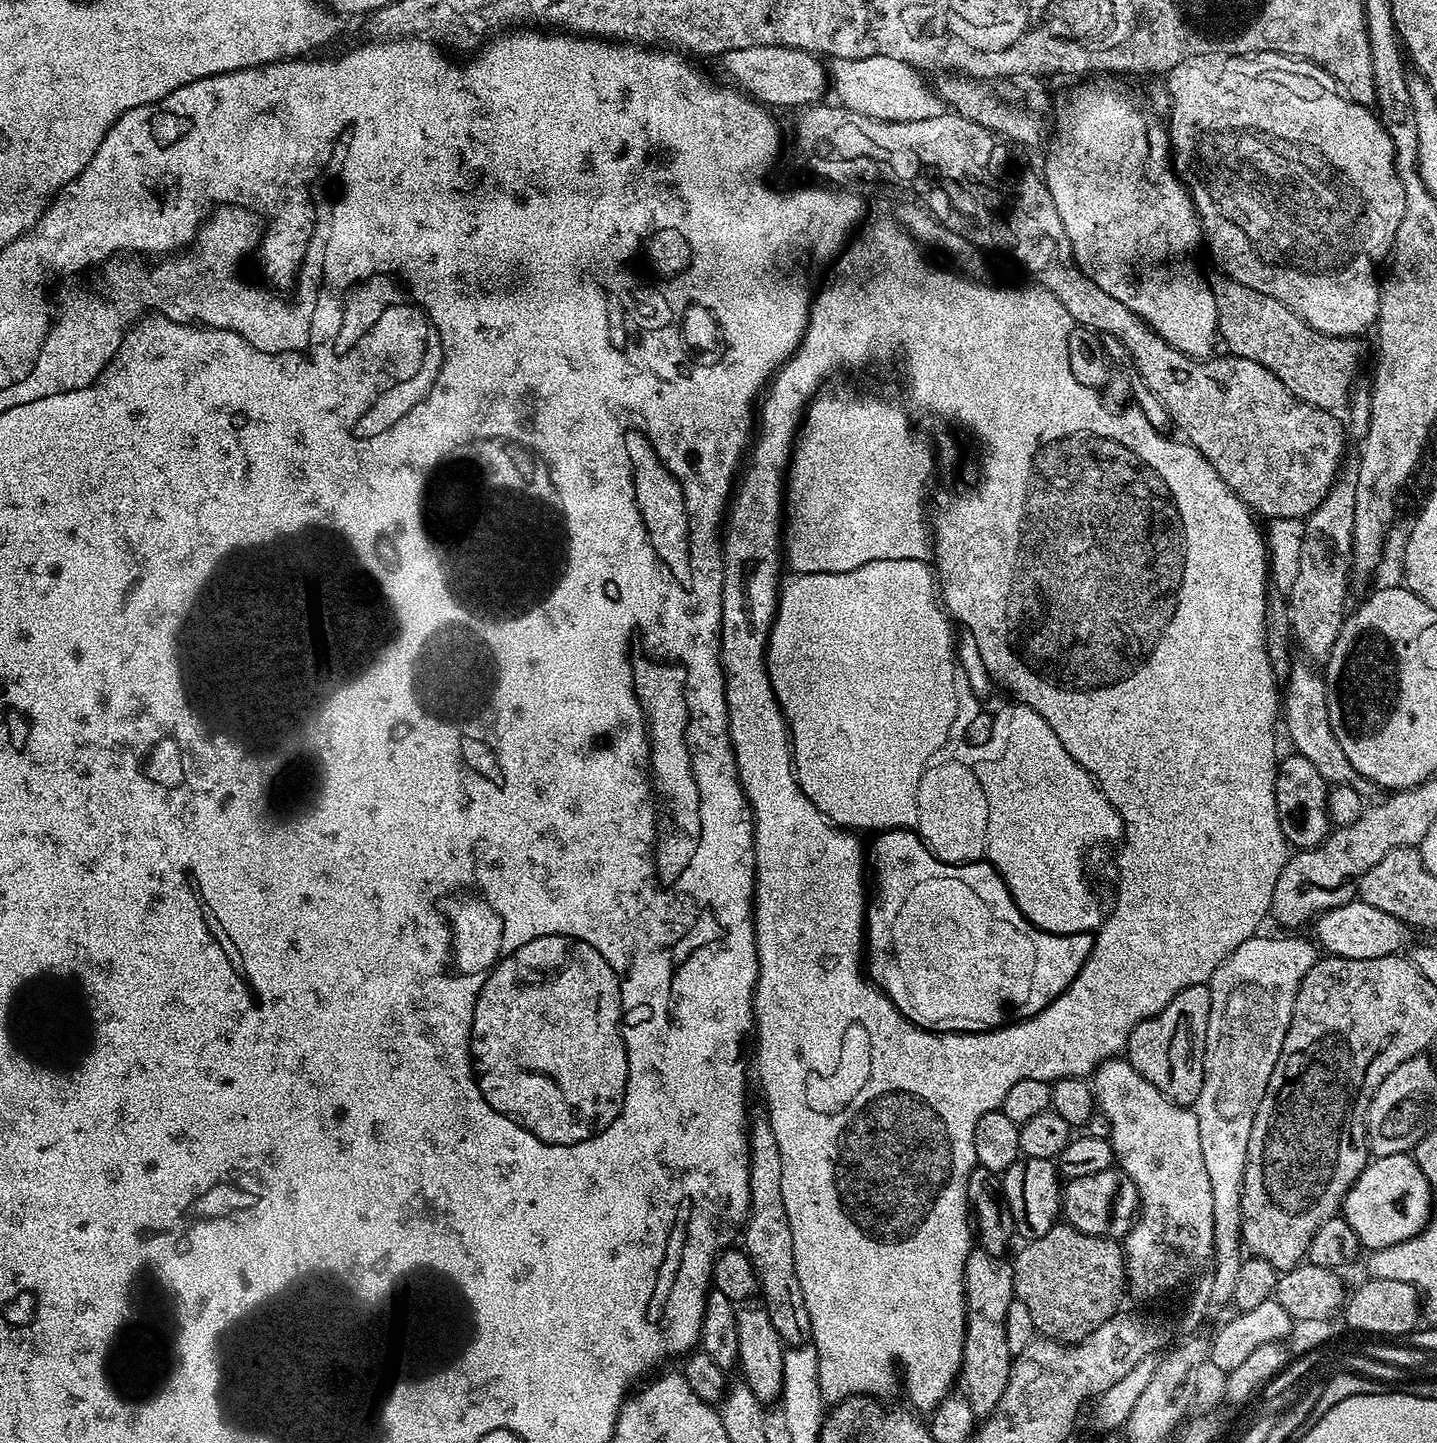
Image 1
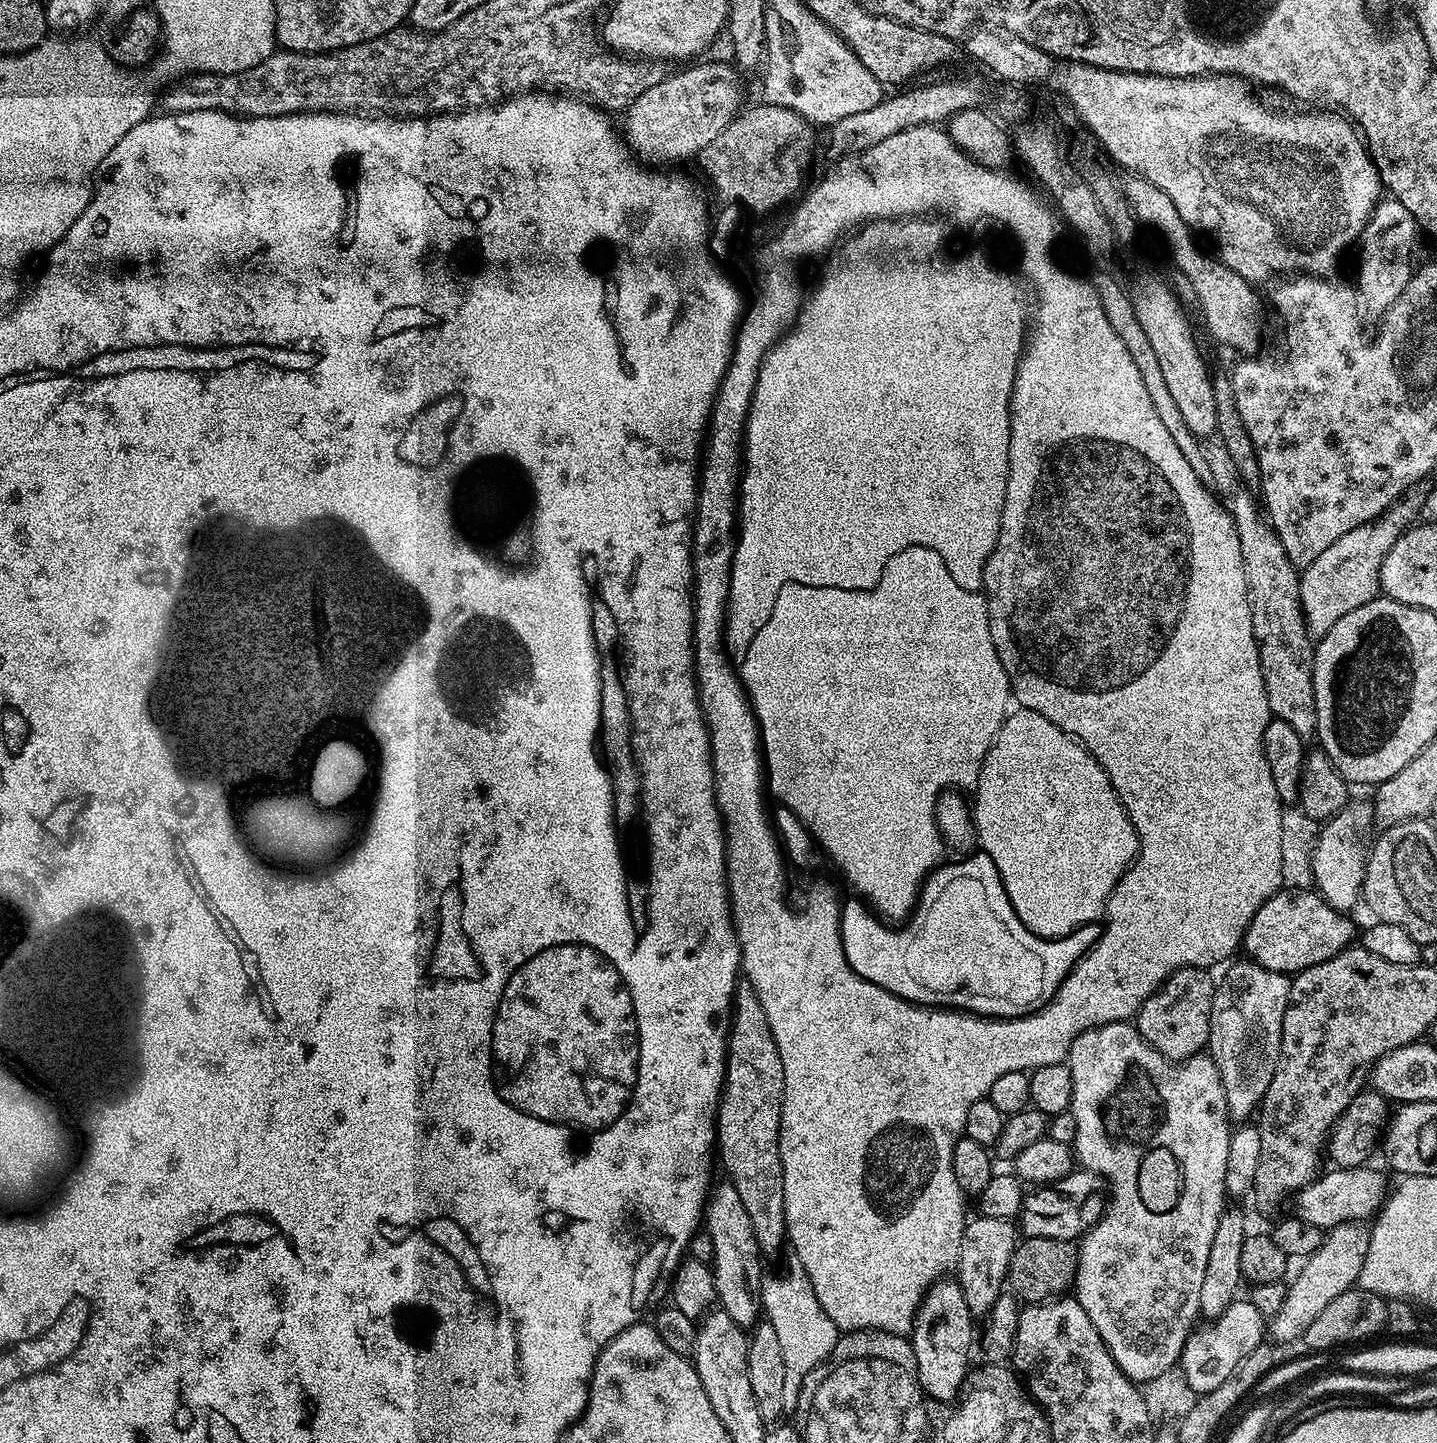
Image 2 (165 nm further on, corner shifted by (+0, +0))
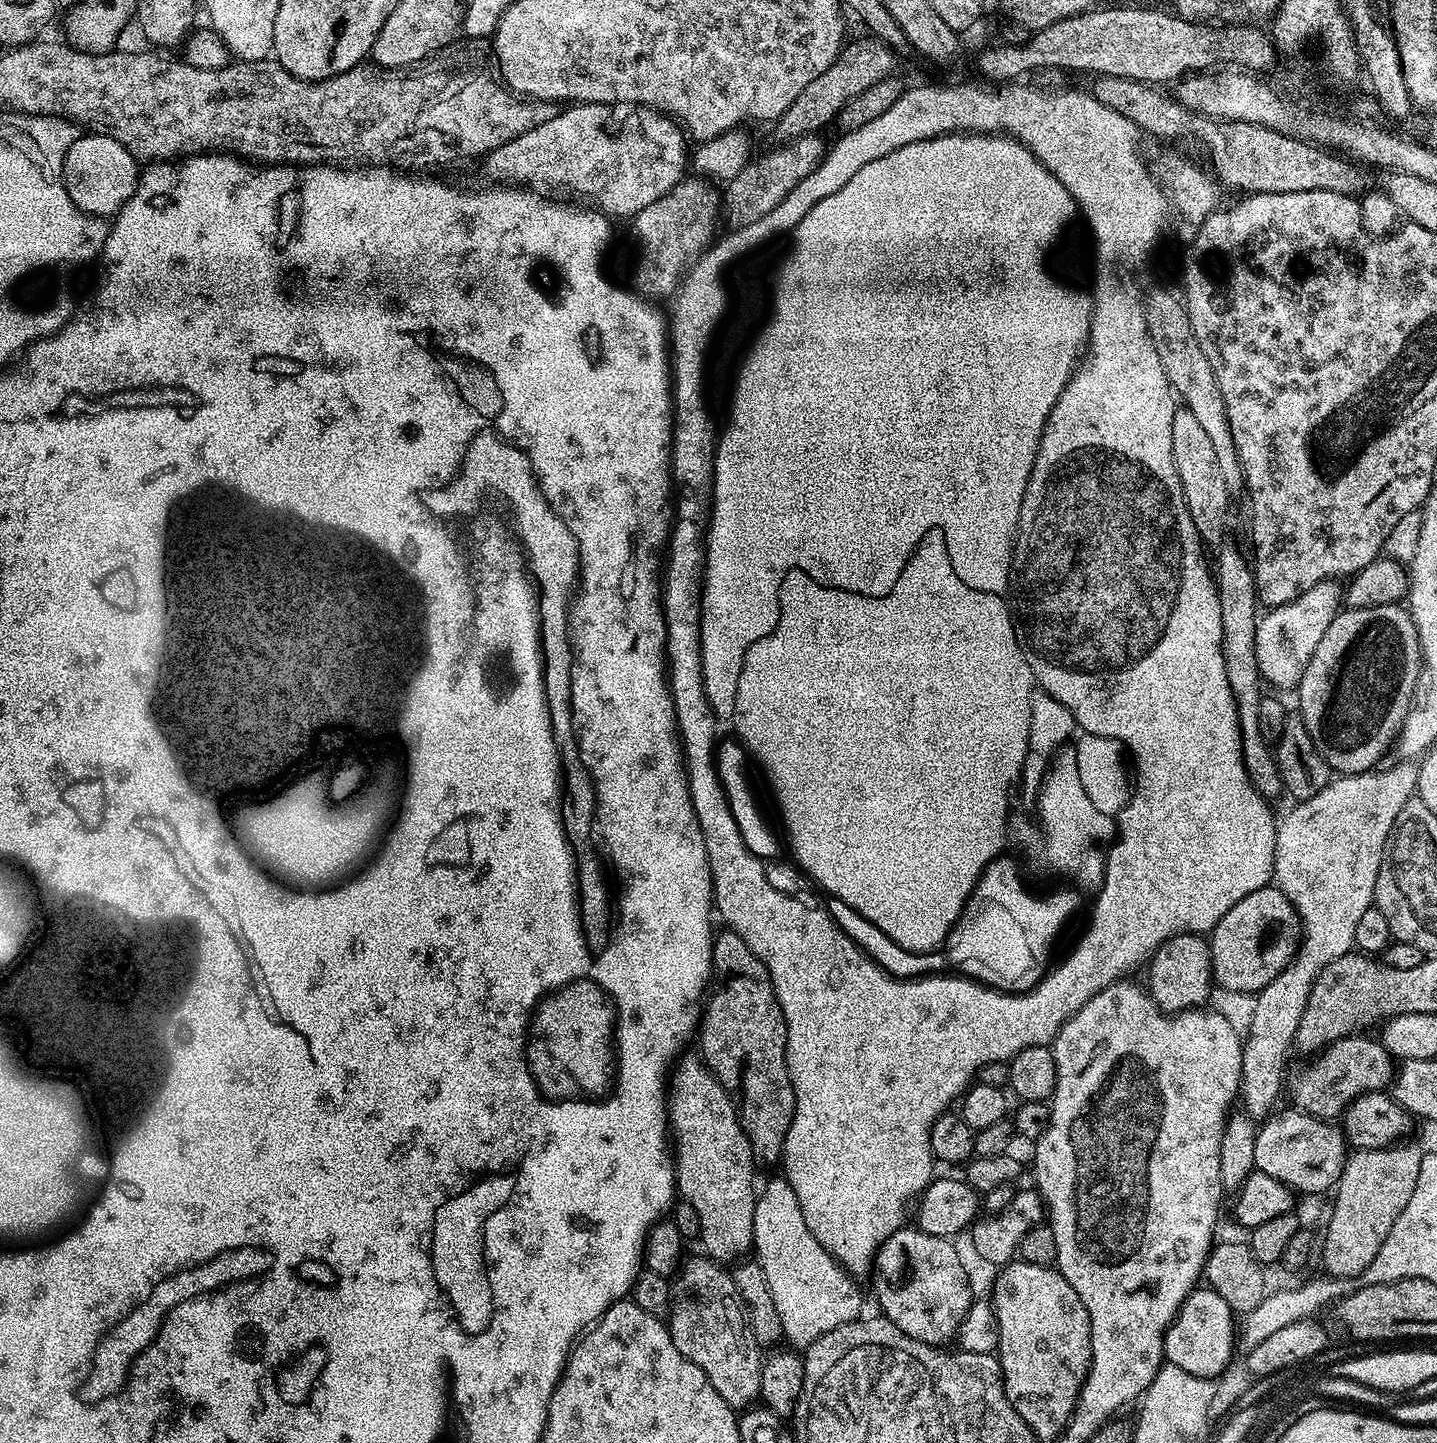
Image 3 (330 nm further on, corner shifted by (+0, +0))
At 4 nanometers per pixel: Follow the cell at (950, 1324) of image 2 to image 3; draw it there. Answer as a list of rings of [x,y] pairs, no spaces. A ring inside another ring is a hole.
[[[905,1226],[890,1234],[890,1238],[880,1244],[876,1258],[872,1261],[870,1281],[872,1280],[872,1288],[876,1291],[876,1300],[884,1311],[881,1313],[887,1320],[894,1322],[894,1326],[898,1326],[902,1334],[923,1344],[951,1345],[962,1324],[962,1318],[966,1318],[966,1310],[970,1310],[974,1299],[972,1288],[968,1285],[968,1272],[960,1261],[959,1250],[952,1244],[955,1243],[951,1239],[943,1240],[934,1234],[921,1232],[915,1226]]]

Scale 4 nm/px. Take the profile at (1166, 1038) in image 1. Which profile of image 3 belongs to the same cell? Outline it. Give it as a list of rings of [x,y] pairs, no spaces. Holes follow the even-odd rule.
[[[1195,932],[1170,938],[1150,957],[1146,991],[1162,1011],[1169,1014],[1199,1009],[1214,989],[1212,950],[1209,941]]]

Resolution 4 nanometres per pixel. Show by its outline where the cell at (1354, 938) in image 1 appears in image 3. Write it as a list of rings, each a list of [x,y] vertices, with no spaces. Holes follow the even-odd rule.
[[[1269,886],[1246,894],[1242,902],[1222,914],[1222,922],[1210,933],[1215,983],[1228,992],[1259,994],[1275,976],[1287,970],[1288,963],[1296,957],[1301,939],[1300,915],[1279,888]]]

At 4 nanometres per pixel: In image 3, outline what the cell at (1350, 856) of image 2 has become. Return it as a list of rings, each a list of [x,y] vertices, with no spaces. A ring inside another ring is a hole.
[[[1396,762],[1393,768],[1383,768],[1370,772],[1353,772],[1333,779],[1321,792],[1314,794],[1314,798],[1299,801],[1295,805],[1296,809],[1285,820],[1281,819],[1276,829],[1272,871],[1274,884],[1282,894],[1286,894],[1300,915],[1302,939],[1296,957],[1288,963],[1287,970],[1275,976],[1255,997],[1256,1005],[1252,1008],[1248,1036],[1246,1032],[1242,1040],[1244,1049],[1239,1095],[1242,1097],[1243,1111],[1253,1121],[1263,1121],[1277,1107],[1276,1099],[1282,1096],[1286,1086],[1288,1051],[1293,1051],[1298,1022],[1302,1022],[1302,1010],[1306,1010],[1310,990],[1327,964],[1353,951],[1356,942],[1354,930],[1362,914],[1366,914],[1366,910],[1374,904],[1374,886],[1384,857],[1384,848],[1388,844],[1388,835],[1394,826],[1394,818],[1398,818],[1398,810],[1402,810],[1402,806],[1406,806],[1406,802],[1413,799],[1416,792],[1420,769],[1415,763]]]

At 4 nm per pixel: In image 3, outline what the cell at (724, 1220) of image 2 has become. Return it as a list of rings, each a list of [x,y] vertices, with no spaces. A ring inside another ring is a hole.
[[[684,1054],[675,1061],[674,1067],[670,1072],[670,1087],[667,1089],[666,1095],[668,1097],[668,1119],[670,1121],[670,1136],[674,1141],[674,1167],[676,1170],[676,1190],[677,1193],[686,1202],[690,1202],[690,1206],[694,1206],[694,1210],[698,1210],[698,1222],[700,1223],[700,1234],[698,1237],[699,1243],[704,1243],[703,1251],[706,1253],[708,1259],[717,1262],[731,1262],[739,1261],[741,1258],[749,1255],[752,1248],[752,1239],[754,1238],[754,1206],[756,1205],[756,1198],[758,1195],[758,1180],[756,1184],[756,1167],[757,1161],[752,1155],[752,1147],[748,1141],[748,1135],[742,1130],[740,1125],[740,1115],[736,1112],[736,1106],[731,1096],[721,1084],[718,1078],[704,1063],[699,1055],[693,1054],[688,1056]]]

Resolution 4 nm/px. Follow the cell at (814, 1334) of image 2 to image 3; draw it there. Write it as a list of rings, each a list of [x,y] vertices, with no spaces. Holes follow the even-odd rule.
[[[776,1174],[773,1180],[763,1181],[759,1189],[756,1205],[754,1206],[754,1238],[752,1248],[754,1258],[762,1266],[762,1274],[766,1274],[766,1282],[770,1286],[770,1295],[774,1298],[774,1307],[778,1310],[778,1318],[782,1318],[783,1339],[789,1340],[791,1347],[796,1350],[807,1350],[813,1342],[822,1338],[822,1334],[838,1330],[838,1326],[848,1324],[852,1320],[861,1319],[862,1298],[846,1298],[844,1302],[840,1298],[840,1292],[832,1294],[828,1286],[816,1288],[816,1264],[804,1264],[802,1268],[802,1250],[798,1250],[798,1240],[802,1240],[802,1234],[806,1234],[806,1218],[802,1218],[802,1206],[798,1206],[798,1194],[783,1175]]]

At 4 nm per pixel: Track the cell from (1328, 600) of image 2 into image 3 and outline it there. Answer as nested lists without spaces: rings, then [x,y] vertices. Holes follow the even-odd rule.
[[[1336,580],[1318,582],[1318,586],[1310,586],[1306,594],[1265,611],[1257,619],[1254,650],[1261,681],[1270,682],[1276,688],[1299,689],[1302,674],[1306,674],[1306,666],[1310,666],[1318,642],[1322,642],[1322,634],[1330,630],[1330,622],[1342,611],[1342,588],[1338,585]]]

